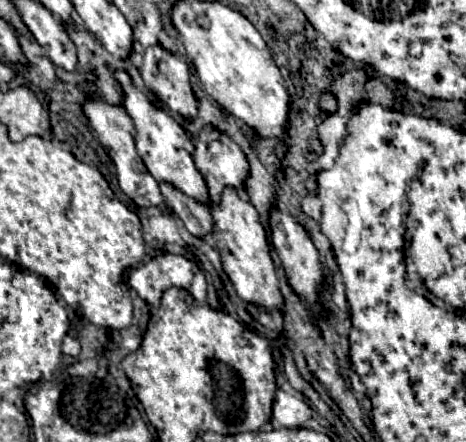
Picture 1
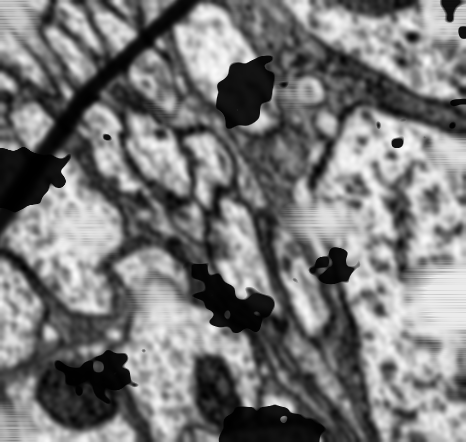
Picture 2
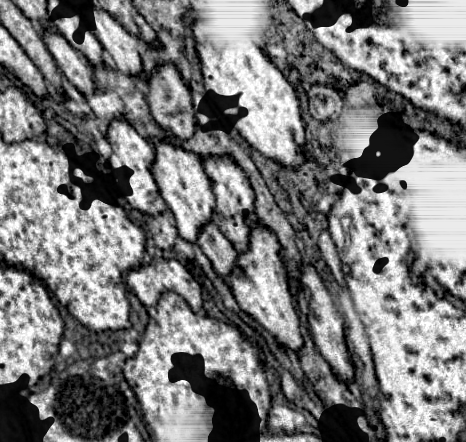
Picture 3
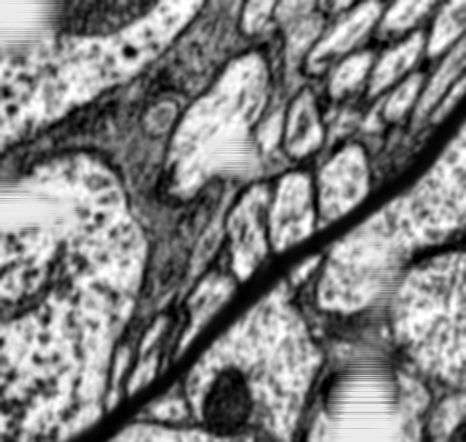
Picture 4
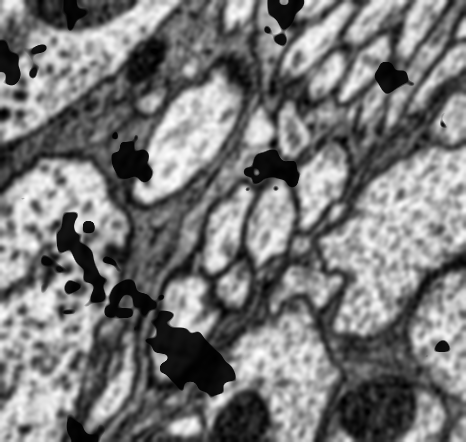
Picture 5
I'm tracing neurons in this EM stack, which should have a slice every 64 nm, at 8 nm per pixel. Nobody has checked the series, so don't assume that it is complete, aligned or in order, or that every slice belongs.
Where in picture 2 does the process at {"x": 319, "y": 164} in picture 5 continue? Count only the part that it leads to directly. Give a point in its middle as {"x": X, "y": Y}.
{"x": 109, "y": 154}

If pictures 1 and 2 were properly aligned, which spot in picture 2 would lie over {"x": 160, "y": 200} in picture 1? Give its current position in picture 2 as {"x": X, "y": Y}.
{"x": 141, "y": 186}

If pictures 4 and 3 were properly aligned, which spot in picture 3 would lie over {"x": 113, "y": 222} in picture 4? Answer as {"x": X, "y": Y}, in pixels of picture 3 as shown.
{"x": 366, "y": 208}

